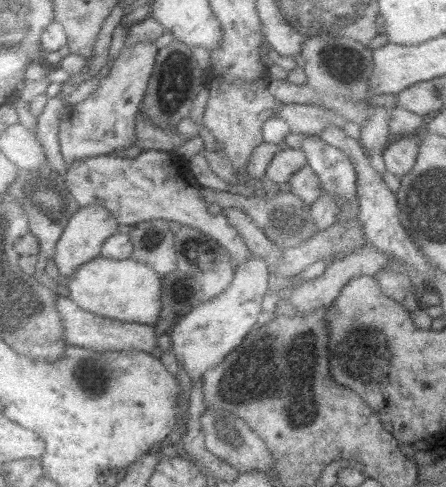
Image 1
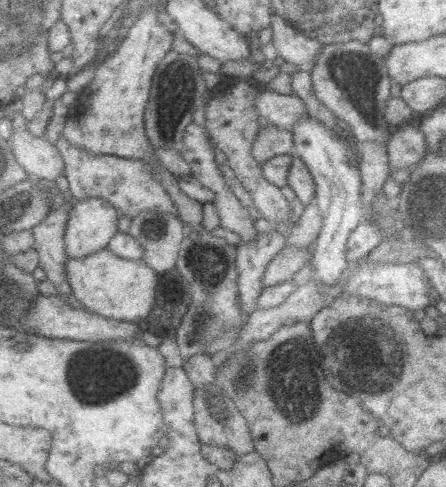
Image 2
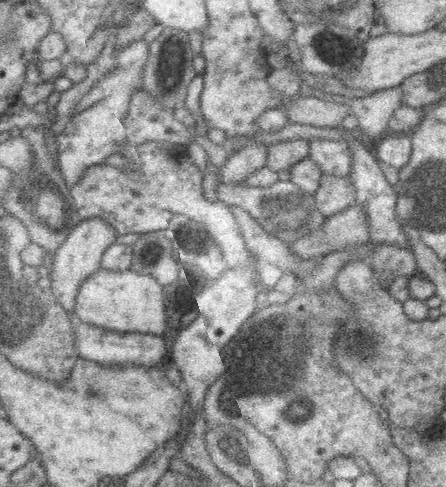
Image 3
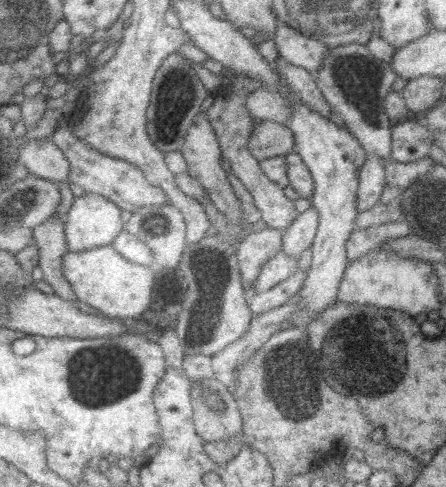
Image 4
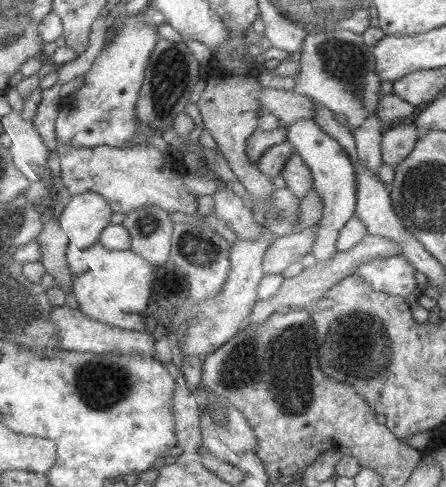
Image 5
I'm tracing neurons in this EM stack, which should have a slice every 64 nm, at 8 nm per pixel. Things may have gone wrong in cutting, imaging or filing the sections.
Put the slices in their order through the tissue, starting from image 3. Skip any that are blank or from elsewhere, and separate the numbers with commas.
3, 1, 5, 2, 4

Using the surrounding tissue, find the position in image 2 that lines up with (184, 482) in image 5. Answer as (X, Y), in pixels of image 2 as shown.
(178, 473)

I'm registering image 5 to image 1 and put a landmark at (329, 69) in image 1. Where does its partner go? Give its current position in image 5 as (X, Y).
(323, 60)

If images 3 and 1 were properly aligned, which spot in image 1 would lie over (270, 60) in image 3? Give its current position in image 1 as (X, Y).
(273, 69)

